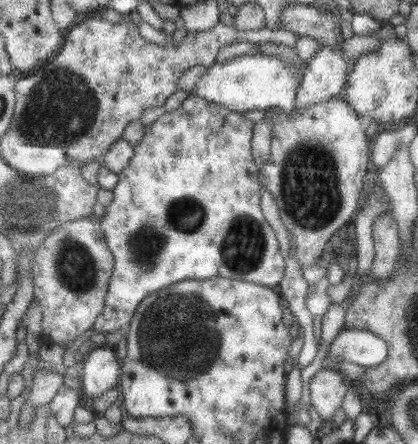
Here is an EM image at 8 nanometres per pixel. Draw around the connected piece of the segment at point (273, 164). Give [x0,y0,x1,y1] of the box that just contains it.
[262,92,370,368]

